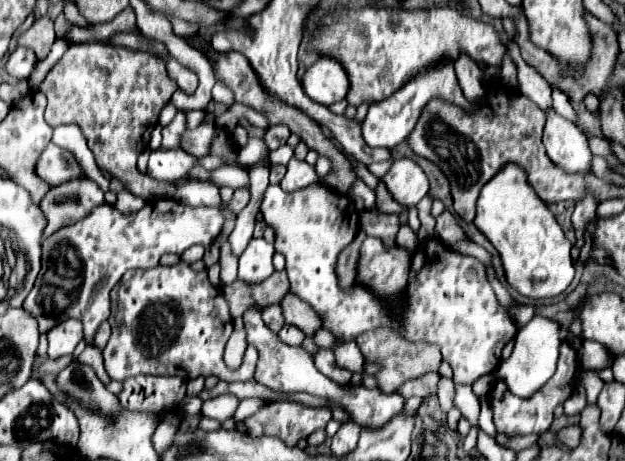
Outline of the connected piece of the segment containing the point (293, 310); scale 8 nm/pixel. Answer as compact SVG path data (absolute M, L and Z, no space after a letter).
M291 292L283 298L281 306L283 306L285 322L291 326L297 326L305 334L301 348L313 356L319 350L319 346L313 342L313 336L321 328L321 324L319 324L321 318L317 316L317 312L307 302L303 302L299 296L295 296Z

